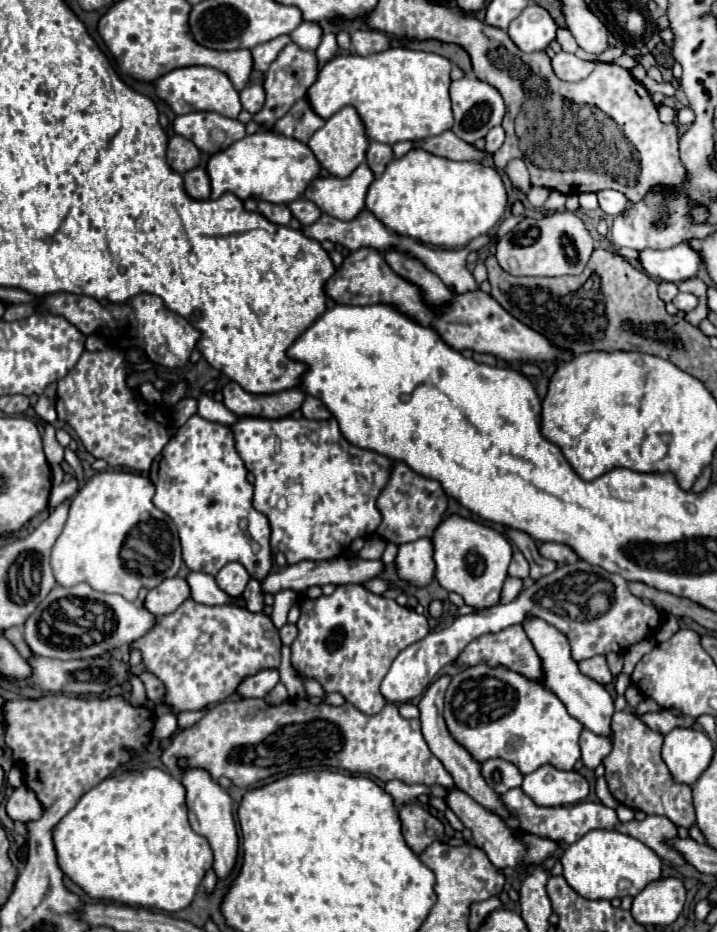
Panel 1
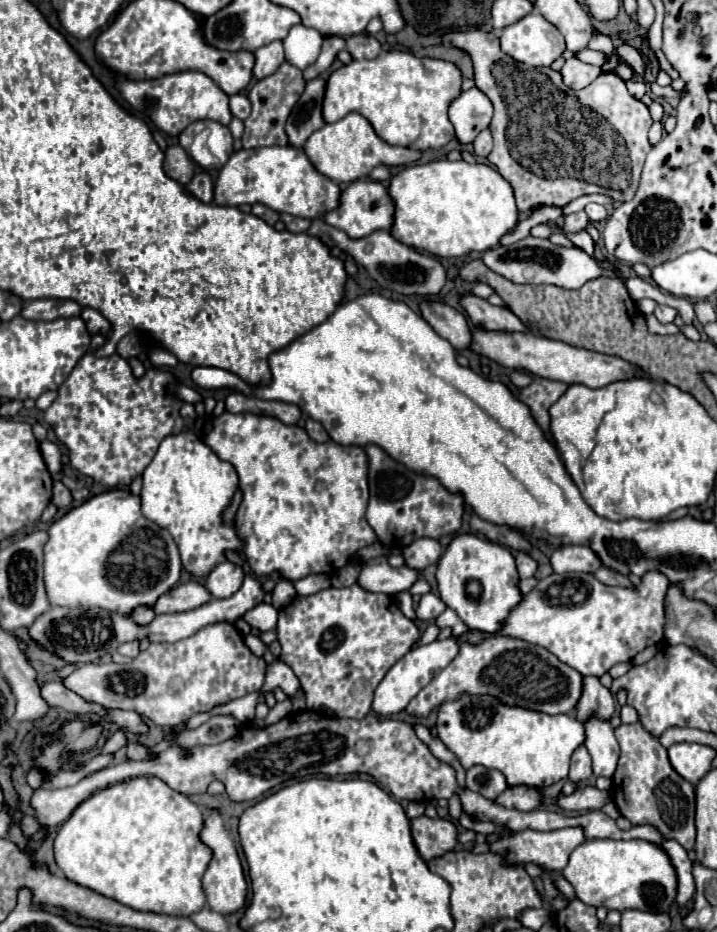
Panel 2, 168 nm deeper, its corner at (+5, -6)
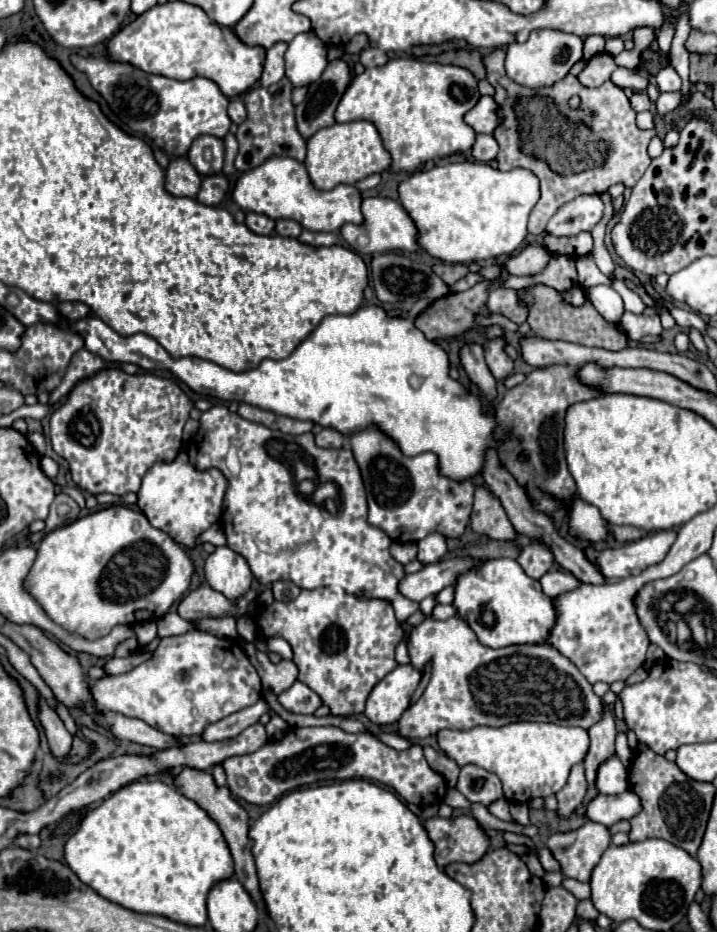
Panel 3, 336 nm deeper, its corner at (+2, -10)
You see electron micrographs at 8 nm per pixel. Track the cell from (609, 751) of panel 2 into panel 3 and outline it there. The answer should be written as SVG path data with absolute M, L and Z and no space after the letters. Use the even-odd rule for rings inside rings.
M612 757L600 765L596 787L604 795L618 795L628 791L628 773L618 757Z

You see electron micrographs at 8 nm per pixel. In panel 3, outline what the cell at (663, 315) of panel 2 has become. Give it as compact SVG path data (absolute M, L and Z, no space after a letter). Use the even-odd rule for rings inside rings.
M624 313L616 327L620 327L620 331L628 337L630 343L638 343L646 335L660 335L662 333L662 325L656 315Z

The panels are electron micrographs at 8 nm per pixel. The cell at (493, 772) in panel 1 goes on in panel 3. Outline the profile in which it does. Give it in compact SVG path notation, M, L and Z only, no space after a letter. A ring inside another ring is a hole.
M464 765L458 775L456 789L470 801L490 805L496 799L502 799L502 783L494 773L478 765Z

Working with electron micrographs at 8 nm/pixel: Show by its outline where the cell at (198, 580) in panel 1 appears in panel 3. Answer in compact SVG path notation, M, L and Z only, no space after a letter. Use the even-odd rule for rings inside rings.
M272 637L268 641L268 649L278 653L282 659L292 659L292 647L282 637Z

